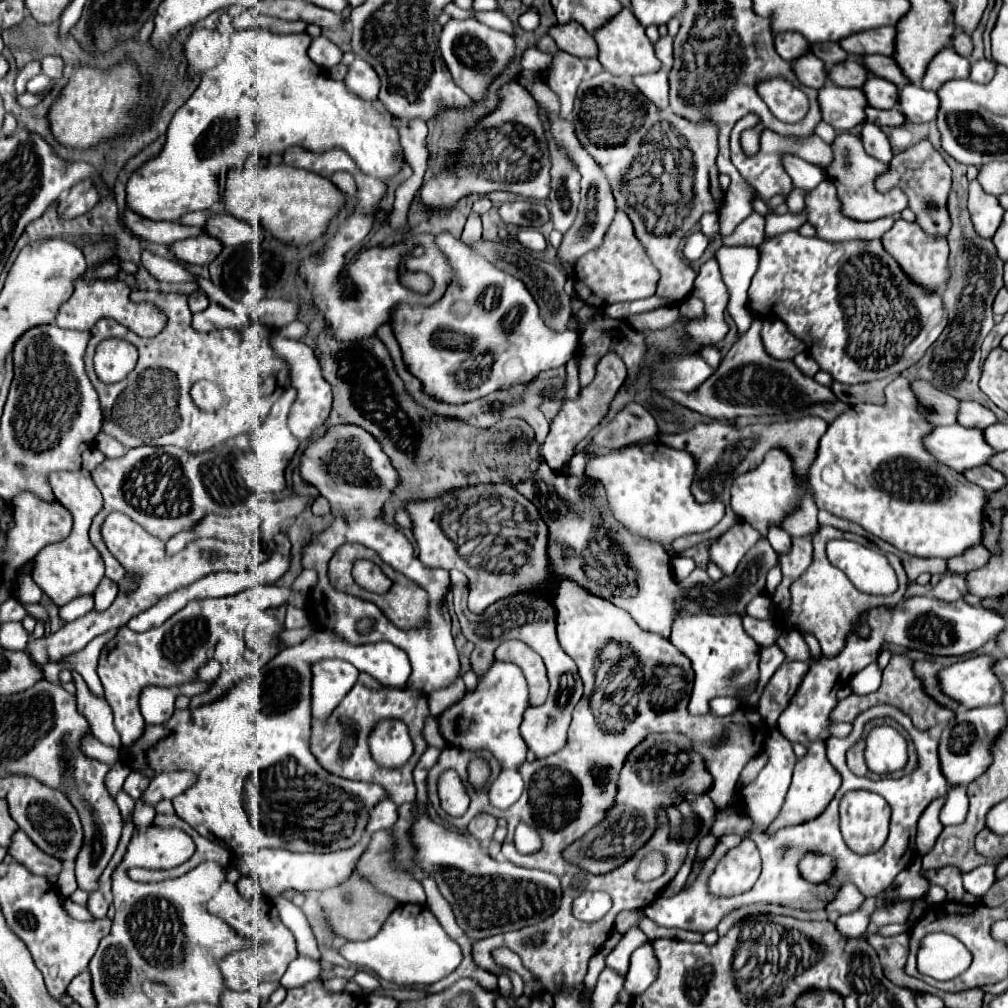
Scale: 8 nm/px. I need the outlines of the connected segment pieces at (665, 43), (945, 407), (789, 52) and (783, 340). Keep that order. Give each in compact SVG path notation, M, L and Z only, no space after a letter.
M665 35L655 43L655 55L663 63L665 69L671 69L673 65L673 37Z
M921 381L921 387L915 387L915 391L921 393L921 405L929 409L929 423L931 425L953 425L955 413L959 401L949 397L947 393L941 393L939 389L933 389L933 385L927 385L927 381Z
M773 33L773 43L775 51L785 61L793 61L809 51L809 43L799 33Z
M779 319L763 321L761 341L765 351L775 359L793 359L797 353L805 351L805 345L801 345L801 339L791 335L785 323Z

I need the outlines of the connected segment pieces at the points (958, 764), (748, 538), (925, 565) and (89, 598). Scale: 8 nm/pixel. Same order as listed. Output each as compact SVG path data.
M1001 705L959 711L957 719L951 719L945 725L939 737L939 763L941 763L941 773L949 785L969 785L981 773L985 773L991 761L989 741L993 741L993 737L997 737L997 733L1003 727L1005 727L1005 711L1001 709Z
M745 521L733 525L727 533L723 533L709 549L709 561L721 567L723 573L733 573L741 557L755 545L761 535Z
M893 547L891 553L895 553L895 555L901 559L903 567L905 567L905 571L907 571L909 581L915 581L921 573L931 573L931 575L933 575L933 573L945 573L945 571L947 571L945 559L921 559L921 557L911 557L911 555L895 549L895 547Z
M79 595L77 599L69 601L67 605L59 607L59 617L69 623L69 621L75 621L79 617L83 617L85 613L89 613L93 609L93 595Z

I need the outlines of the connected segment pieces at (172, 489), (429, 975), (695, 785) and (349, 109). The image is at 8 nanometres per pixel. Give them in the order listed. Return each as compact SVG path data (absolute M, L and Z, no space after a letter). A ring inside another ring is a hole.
M229 439L205 453L191 455L179 447L135 447L127 449L123 457L105 459L91 475L95 485L103 495L103 509L95 515L89 527L89 539L105 561L105 575L113 581L123 579L123 569L117 559L105 549L101 541L99 527L111 511L127 513L141 527L145 527L155 537L167 541L173 533L191 529L203 515L235 515L245 513L245 501L251 495L241 471L241 439Z
M405 903L391 913L378 934L365 941L349 941L339 953L353 965L369 967L379 977L395 985L429 985L453 973L461 963L461 947L441 929L437 917L425 905ZM415 921L419 927L415 927ZM393 923L394 928L393 929ZM403 929L419 929L415 935L403 935Z
M651 733L625 759L619 779L615 803L605 811L605 817L583 837L563 849L563 859L587 873L607 873L625 863L653 835L653 811L657 805L671 805L675 795L691 791L707 793L711 775L703 769L703 759L691 749L691 743L681 733Z
M265 29L253 31L255 33L241 33L241 45L235 45L237 35L231 33L229 51L225 57L213 69L201 75L201 85L197 91L173 115L161 153L131 173L125 187L127 209L151 221L177 221L185 213L205 211L219 203L221 173L229 171L231 167L243 167L251 153L283 153L291 145L301 145L309 151L341 147L349 151L363 173L379 179L389 179L401 169L403 155L399 135L391 125L391 115L381 109L377 99L361 101L345 89L343 81L329 79L323 69L307 57L307 47L311 43L309 35L273 35Z

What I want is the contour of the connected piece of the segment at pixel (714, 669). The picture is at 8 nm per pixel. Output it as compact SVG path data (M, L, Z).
M679 613L673 623L669 639L685 657L689 657L695 681L689 699L691 713L709 713L709 699L719 695L733 695L733 691L759 679L759 647L743 631L741 615L689 615Z

